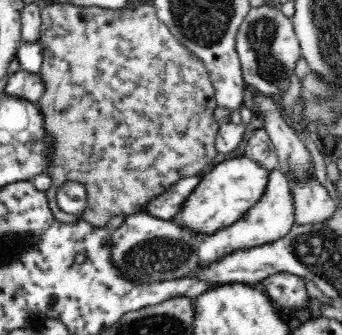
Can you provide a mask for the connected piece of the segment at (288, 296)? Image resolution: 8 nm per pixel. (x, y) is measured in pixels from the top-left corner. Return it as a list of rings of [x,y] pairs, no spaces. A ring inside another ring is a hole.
[[[277,273],[265,279],[264,284],[270,300],[283,308],[296,311],[310,305],[307,283],[298,275]]]

